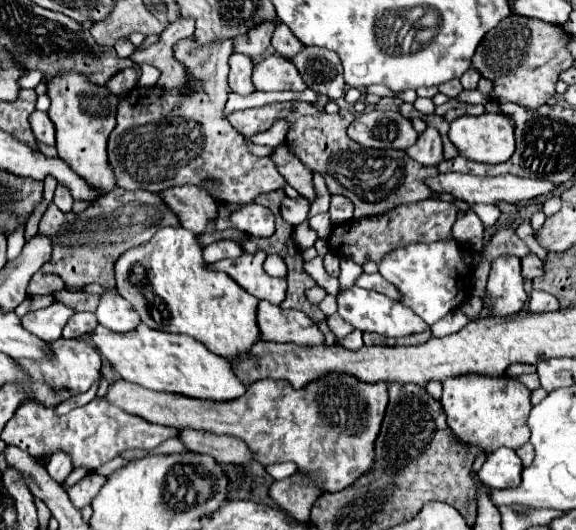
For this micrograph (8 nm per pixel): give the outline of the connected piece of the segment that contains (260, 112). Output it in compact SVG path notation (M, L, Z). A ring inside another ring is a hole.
M292 101L281 103L266 104L262 107L255 107L244 109L244 111L232 111L228 115L228 121L230 125L240 133L244 135L246 139L250 135L256 135L264 129L268 129L272 125L274 119L286 119L290 121L290 131L286 135L286 141L290 145L290 151L294 151L294 155L312 171L312 173L320 173L324 179L326 179L326 185L330 189L332 195L344 195L348 197L356 211L354 211L354 219L360 219L360 217L366 217L366 215L378 215L378 213L384 213L388 209L392 209L394 205L402 205L402 203L416 203L416 201L422 201L422 199L428 199L432 197L432 191L422 183L424 177L430 177L430 175L438 175L438 169L436 167L422 167L420 163L416 163L414 159L410 159L404 151L388 151L388 159L386 159L386 151L382 149L366 149L362 147L360 143L354 143L348 135L346 135L346 129L348 125L354 121L354 113L348 111L348 109L340 109L338 113L334 115L328 115L328 113L320 113L316 111L316 107L308 105L306 102Z

